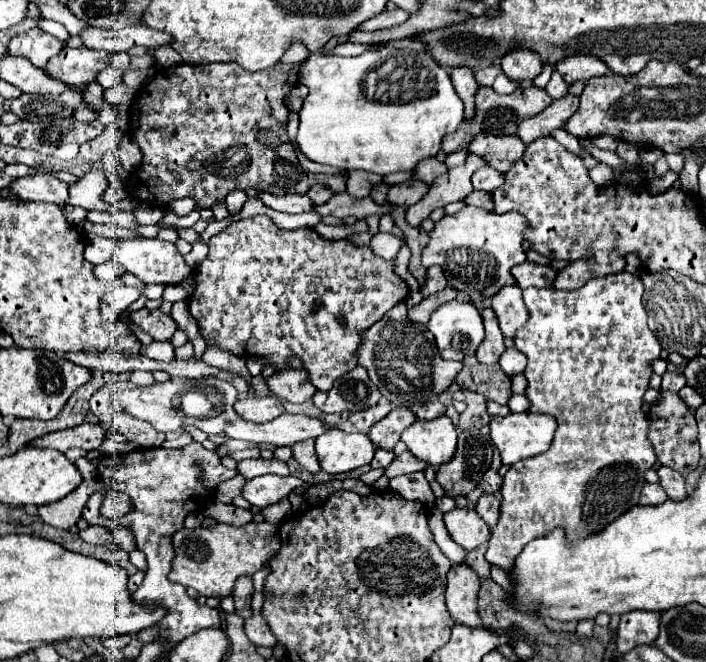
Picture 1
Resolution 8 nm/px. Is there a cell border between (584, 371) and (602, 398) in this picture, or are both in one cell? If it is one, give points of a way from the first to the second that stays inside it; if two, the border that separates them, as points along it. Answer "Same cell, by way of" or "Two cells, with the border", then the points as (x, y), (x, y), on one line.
Same cell, by way of (599, 394)

